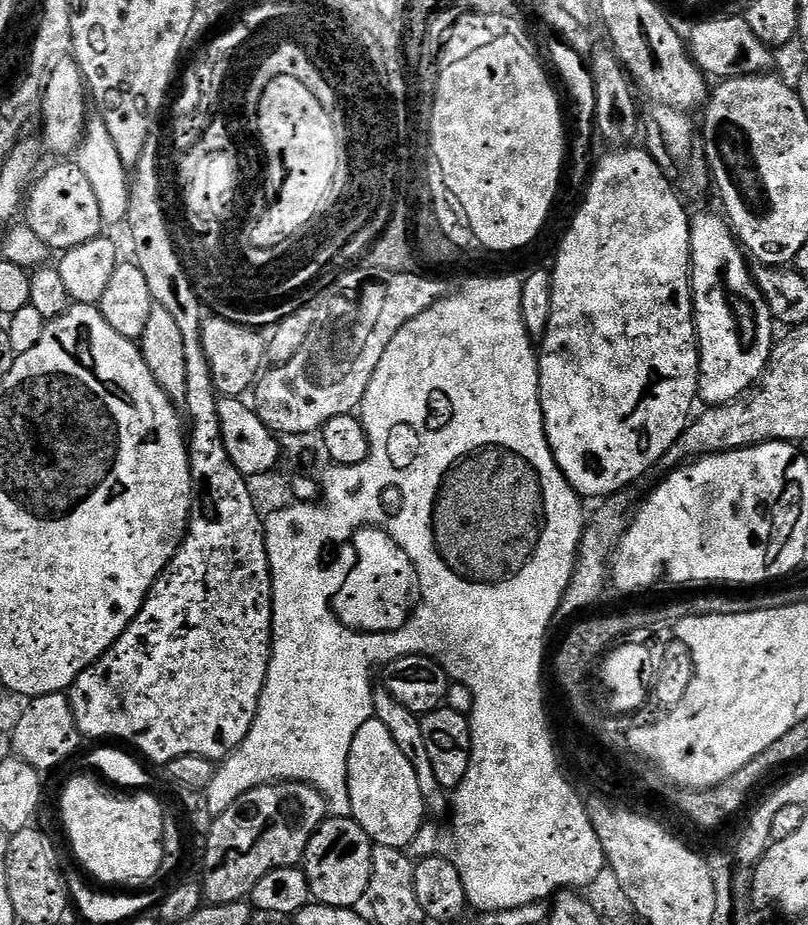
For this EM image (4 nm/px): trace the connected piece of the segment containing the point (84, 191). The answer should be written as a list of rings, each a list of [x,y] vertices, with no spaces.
[[[75,163],[56,164],[29,187],[26,193],[26,223],[52,250],[67,250],[90,242],[105,231],[106,225],[90,181]]]

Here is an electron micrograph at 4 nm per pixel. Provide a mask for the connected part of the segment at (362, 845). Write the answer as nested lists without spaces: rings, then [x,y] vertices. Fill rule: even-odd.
[[[332,816],[310,838],[304,851],[302,867],[308,879],[311,899],[318,904],[356,908],[363,901],[366,886],[370,886],[370,862],[372,861],[372,839],[358,826],[358,822],[347,816]]]

